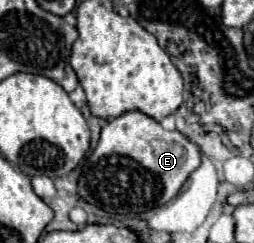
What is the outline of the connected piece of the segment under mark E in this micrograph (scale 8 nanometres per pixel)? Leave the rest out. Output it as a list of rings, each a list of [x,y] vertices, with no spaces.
[[[126,112],[102,128],[98,146],[86,158],[78,178],[78,196],[110,214],[148,212],[170,202],[200,162],[202,154],[198,146],[184,134],[164,130],[142,112]]]

